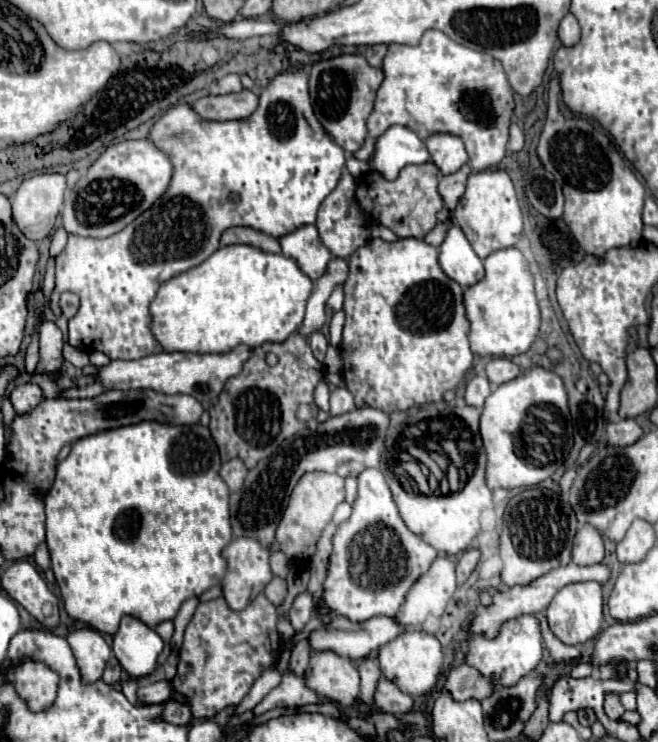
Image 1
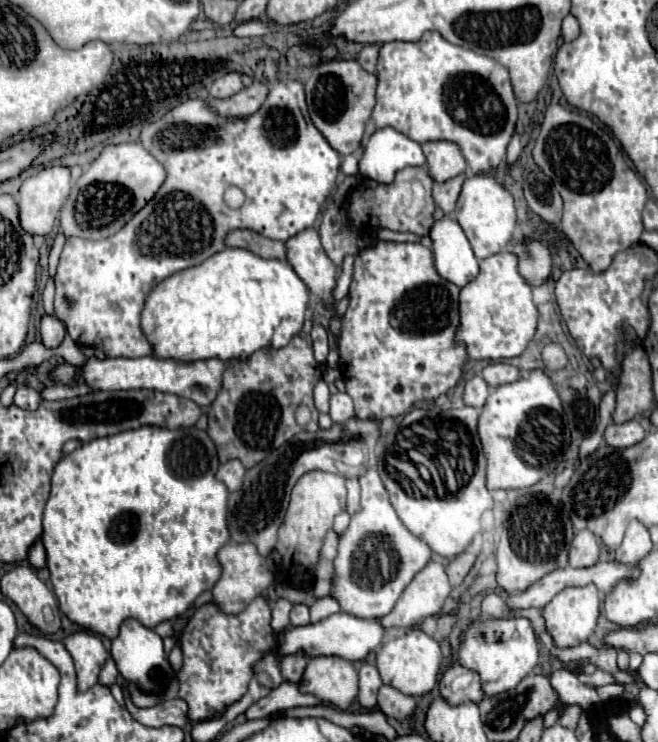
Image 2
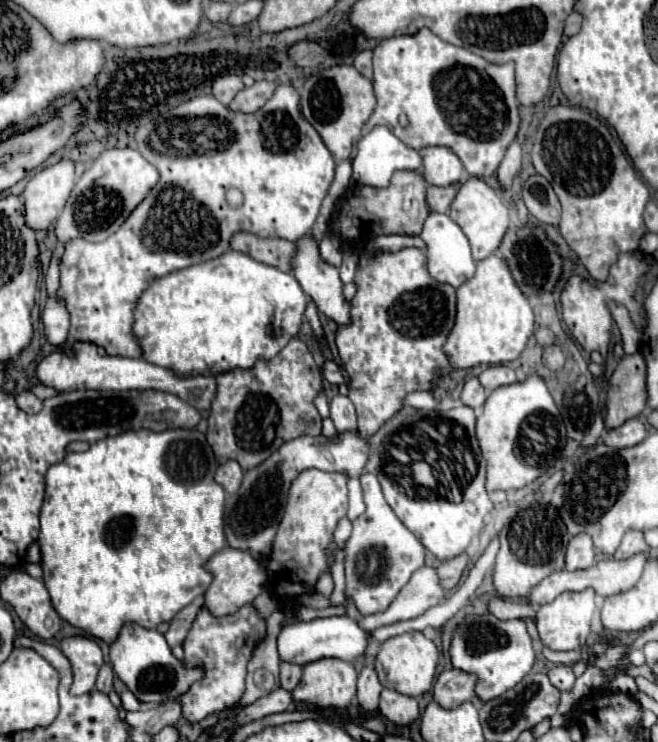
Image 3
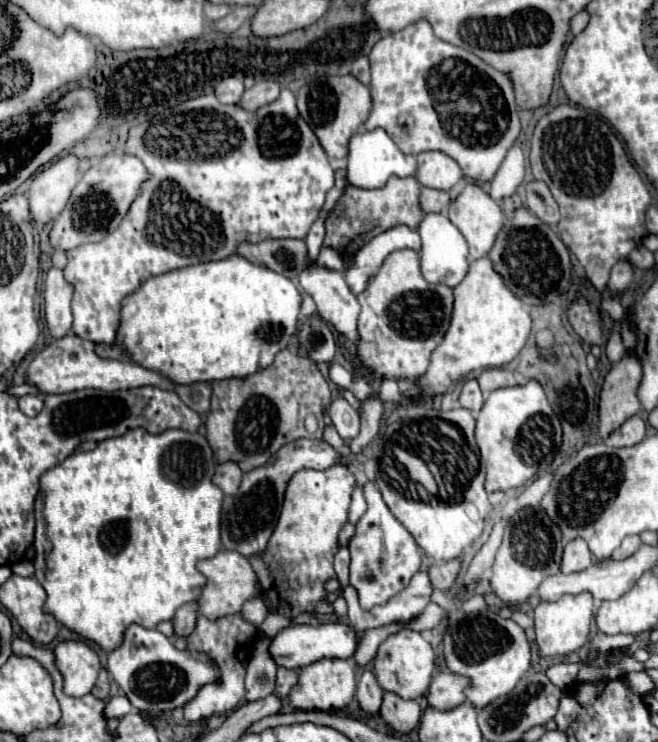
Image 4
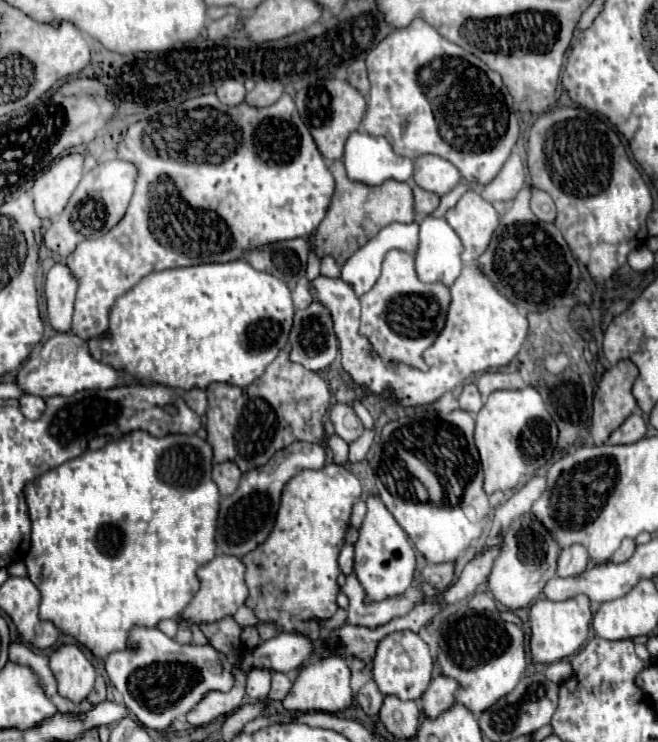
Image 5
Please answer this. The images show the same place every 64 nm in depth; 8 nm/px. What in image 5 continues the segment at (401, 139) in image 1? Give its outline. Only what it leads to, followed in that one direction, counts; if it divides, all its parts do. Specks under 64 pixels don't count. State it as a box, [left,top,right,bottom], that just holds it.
[344,132,412,186]

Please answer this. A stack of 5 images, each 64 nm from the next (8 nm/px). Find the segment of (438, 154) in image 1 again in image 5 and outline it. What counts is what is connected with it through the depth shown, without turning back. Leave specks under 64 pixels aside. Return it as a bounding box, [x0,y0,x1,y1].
[412,156,460,196]

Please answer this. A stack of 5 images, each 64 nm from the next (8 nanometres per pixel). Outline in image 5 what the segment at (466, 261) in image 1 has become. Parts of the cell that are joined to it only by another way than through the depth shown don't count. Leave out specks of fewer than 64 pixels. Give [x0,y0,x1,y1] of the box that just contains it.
[414,216,462,286]

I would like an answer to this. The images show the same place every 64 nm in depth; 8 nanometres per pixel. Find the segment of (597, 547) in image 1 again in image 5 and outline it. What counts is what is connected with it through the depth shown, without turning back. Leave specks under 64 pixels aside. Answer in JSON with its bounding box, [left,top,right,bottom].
[558,544,590,578]

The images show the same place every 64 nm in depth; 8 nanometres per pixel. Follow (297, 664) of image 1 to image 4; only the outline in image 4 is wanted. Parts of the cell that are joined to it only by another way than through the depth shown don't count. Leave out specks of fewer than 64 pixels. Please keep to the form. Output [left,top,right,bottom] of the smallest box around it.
[274,668,298,698]

